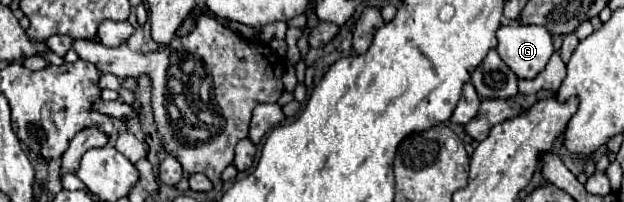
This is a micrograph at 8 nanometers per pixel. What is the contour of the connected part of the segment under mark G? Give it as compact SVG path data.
M506 24L498 32L498 54L518 78L534 78L548 64L554 48L544 26Z

